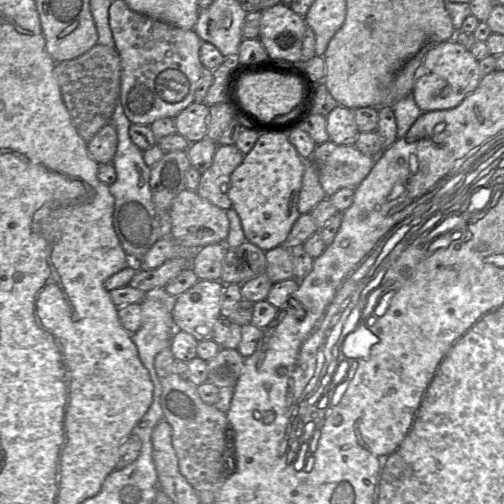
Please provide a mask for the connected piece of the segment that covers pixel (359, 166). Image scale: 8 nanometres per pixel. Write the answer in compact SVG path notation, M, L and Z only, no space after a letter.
M332 141L316 145L310 159L318 171L326 197L342 188L356 189L368 176L375 158L361 153L355 145L338 145Z

